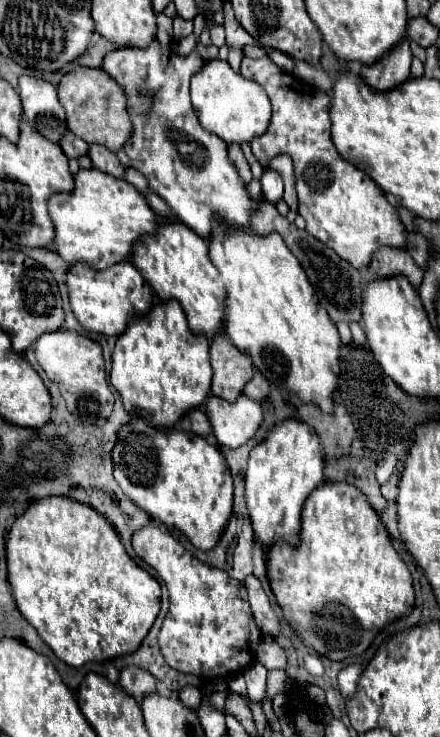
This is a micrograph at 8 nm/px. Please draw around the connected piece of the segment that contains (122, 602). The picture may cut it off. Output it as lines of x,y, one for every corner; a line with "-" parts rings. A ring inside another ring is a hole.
53,496
53,498
37,500
27,508
27,512
19,520
15,520
15,524
7,536
7,568
9,568
9,584
11,584
13,596
17,600
19,612
39,632
39,636
49,644
49,648
55,652
55,656
59,656
59,660
63,660
65,664
69,664
73,668
79,668
85,662
103,662
103,660
111,660
111,658
135,652
139,648
139,644
143,642
143,638
147,636
147,632
151,630
151,626
159,614
159,608
161,608
159,582
129,558
117,532
109,526
109,522
99,512
95,512
91,506
85,506
85,504
71,500
71,498

